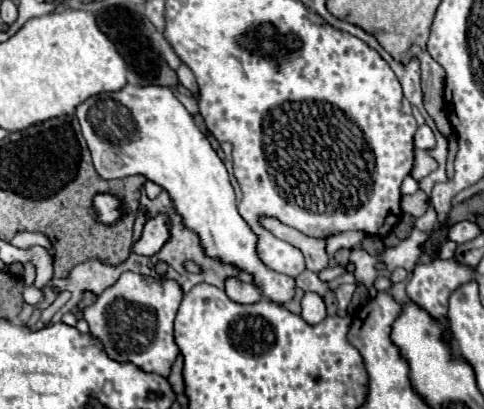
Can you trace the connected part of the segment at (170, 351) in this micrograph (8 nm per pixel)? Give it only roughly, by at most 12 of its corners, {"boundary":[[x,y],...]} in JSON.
{"boundary":[[123,272],[83,316],[105,352],[169,376],[181,286]]}

